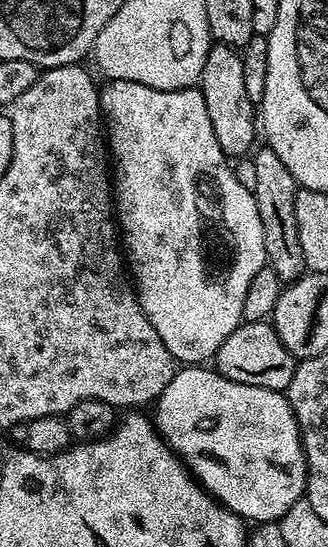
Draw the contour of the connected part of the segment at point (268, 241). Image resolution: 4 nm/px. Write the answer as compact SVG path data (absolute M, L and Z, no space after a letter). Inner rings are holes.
M268 147L258 148L253 157L253 181L251 188L255 207L259 207L259 219L263 219L263 247L268 268L279 275L283 283L296 281L306 272L303 247L299 243L299 226L295 217L295 201L298 191L297 180L287 171L283 159ZM258 152L258 153L257 153ZM257 153L257 154L256 154Z

